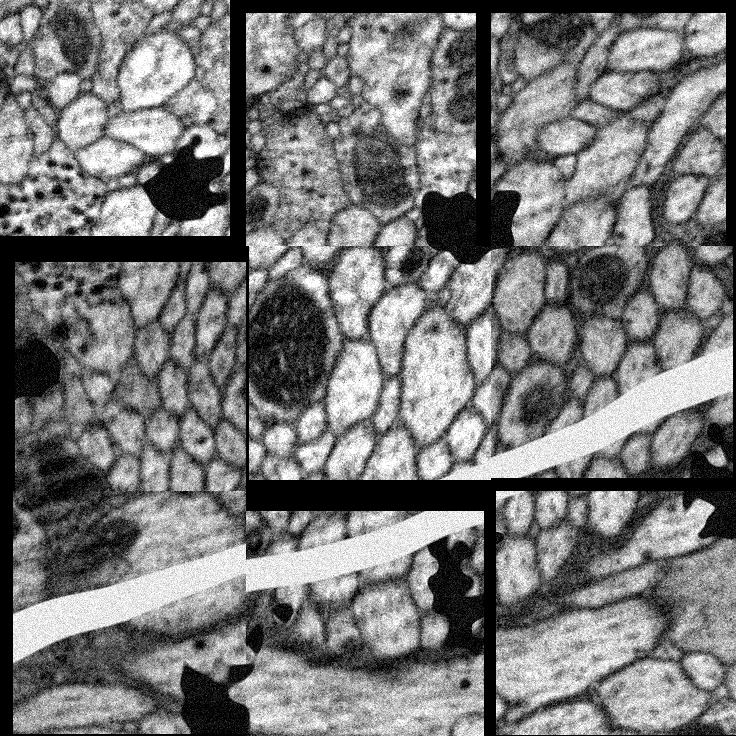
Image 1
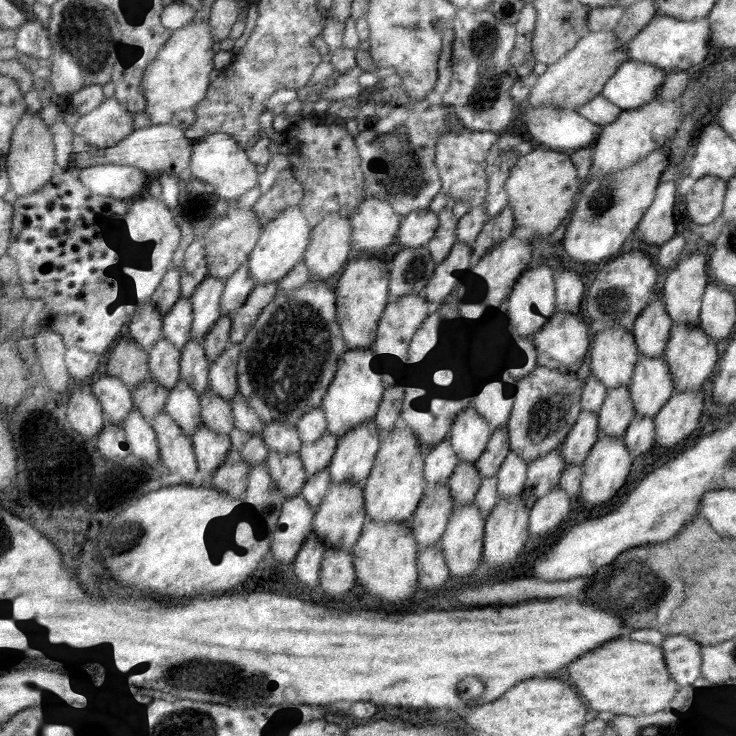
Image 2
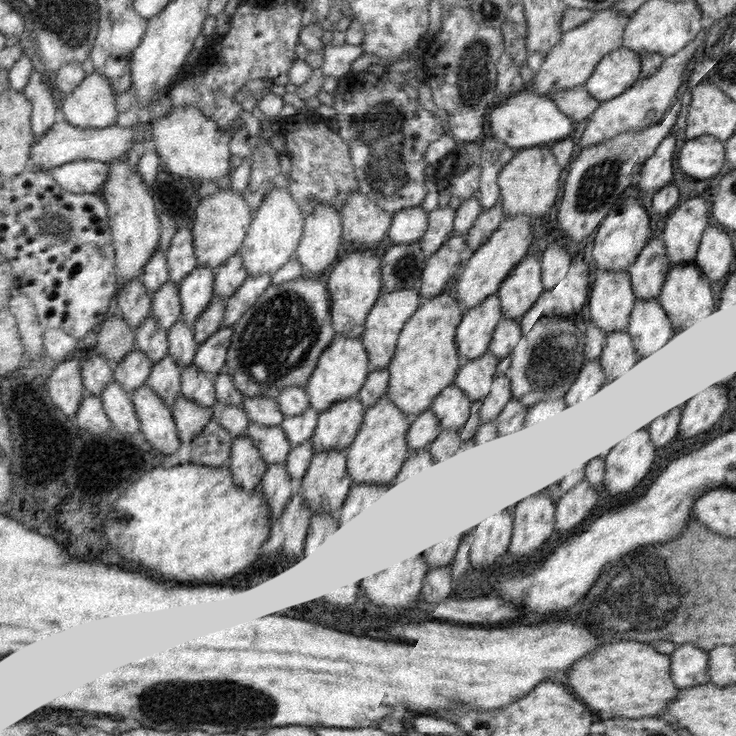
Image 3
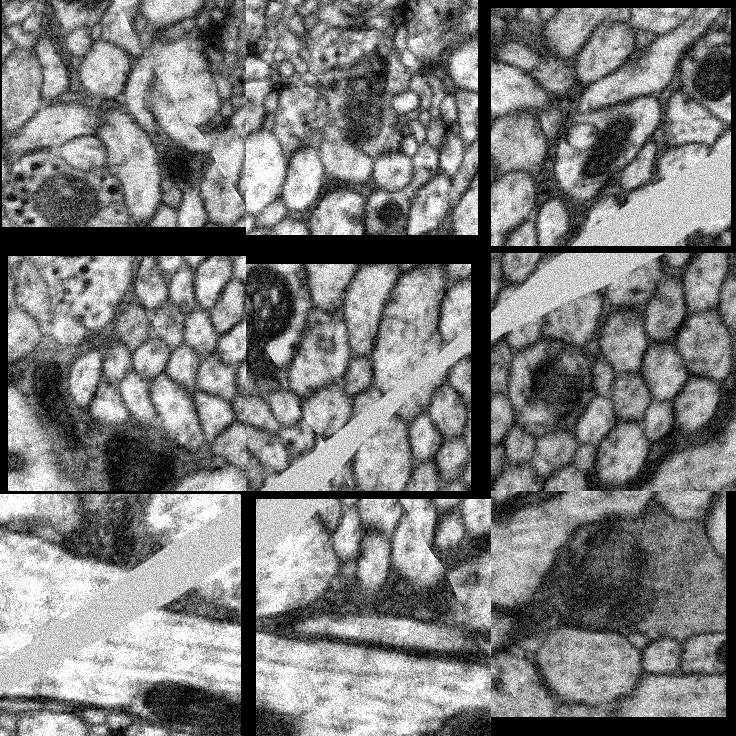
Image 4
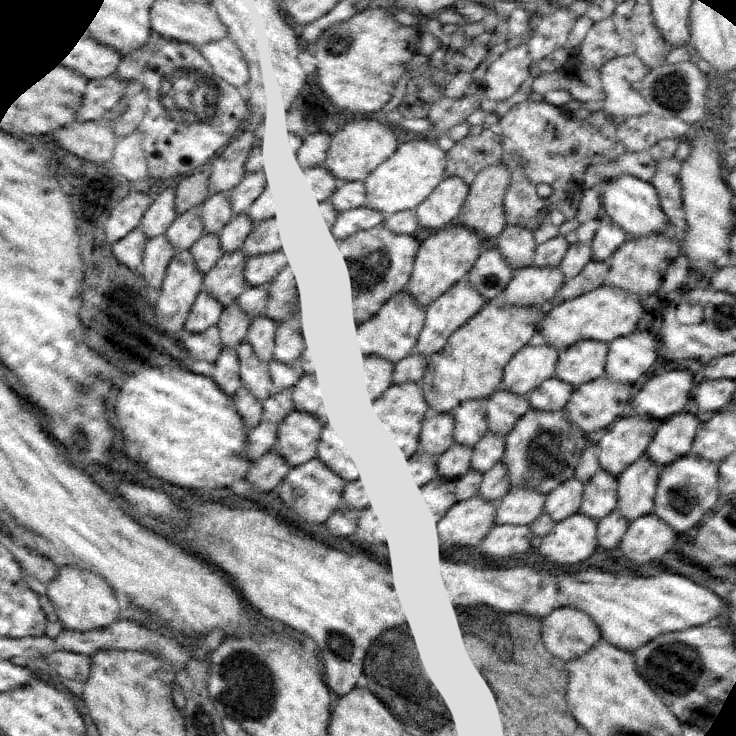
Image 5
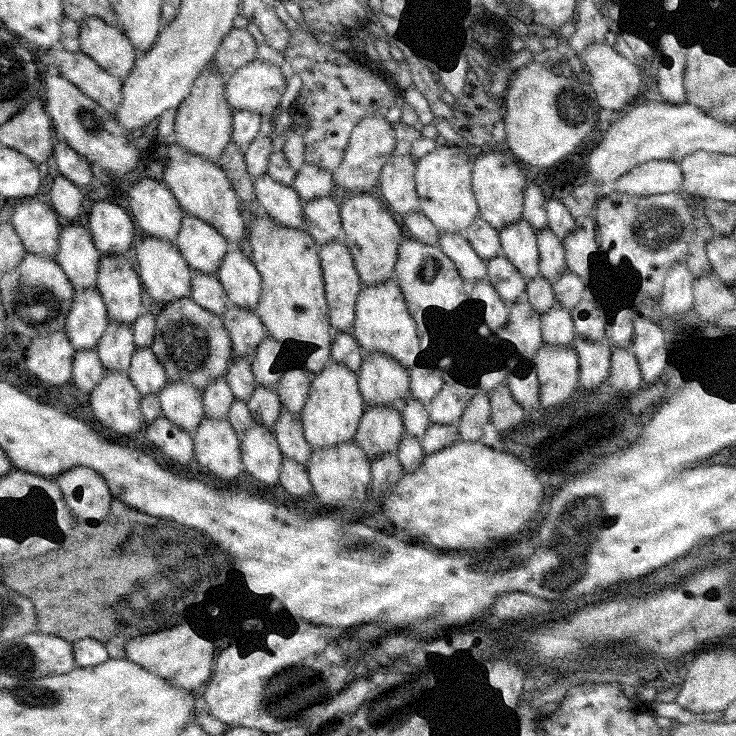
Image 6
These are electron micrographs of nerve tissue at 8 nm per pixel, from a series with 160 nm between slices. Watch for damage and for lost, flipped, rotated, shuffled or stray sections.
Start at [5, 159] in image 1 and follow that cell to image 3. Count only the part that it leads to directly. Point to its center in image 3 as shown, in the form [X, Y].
[9, 136]

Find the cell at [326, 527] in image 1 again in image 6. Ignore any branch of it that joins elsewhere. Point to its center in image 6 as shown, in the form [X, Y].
[381, 428]

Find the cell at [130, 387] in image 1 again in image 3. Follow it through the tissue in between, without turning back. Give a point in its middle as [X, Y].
[115, 340]

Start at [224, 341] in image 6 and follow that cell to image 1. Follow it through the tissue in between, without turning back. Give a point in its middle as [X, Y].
[535, 396]

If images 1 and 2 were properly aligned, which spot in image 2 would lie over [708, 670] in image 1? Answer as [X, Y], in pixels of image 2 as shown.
[697, 654]

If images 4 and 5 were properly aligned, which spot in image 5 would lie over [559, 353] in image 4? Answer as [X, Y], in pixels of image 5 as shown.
[559, 442]

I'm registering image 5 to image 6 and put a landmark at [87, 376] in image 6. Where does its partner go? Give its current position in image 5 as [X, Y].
[612, 521]

